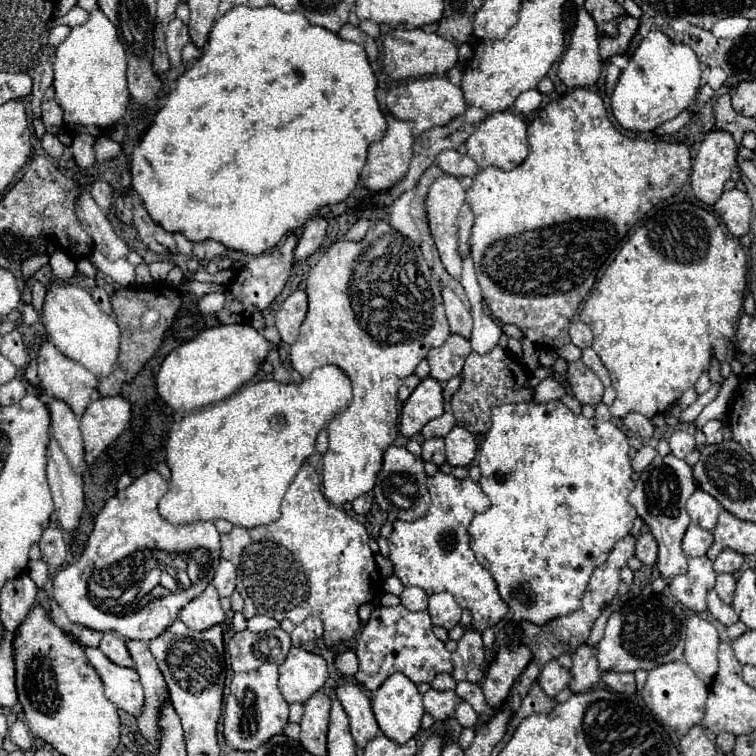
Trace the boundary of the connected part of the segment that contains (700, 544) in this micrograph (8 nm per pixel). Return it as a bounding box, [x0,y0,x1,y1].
[682,524,714,558]

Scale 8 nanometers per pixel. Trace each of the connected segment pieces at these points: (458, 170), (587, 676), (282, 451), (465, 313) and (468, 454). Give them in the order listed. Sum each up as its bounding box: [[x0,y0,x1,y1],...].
[[436,150,478,178],[570,646,600,694],[158,366,352,528],[442,288,472,338],[446,426,476,466]]

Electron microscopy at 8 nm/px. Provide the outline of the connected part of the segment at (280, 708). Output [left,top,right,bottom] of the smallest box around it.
[222,662,288,750]

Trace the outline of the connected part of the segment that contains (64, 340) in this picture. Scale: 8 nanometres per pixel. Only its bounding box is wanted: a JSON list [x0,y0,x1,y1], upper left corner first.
[40,280,120,378]

